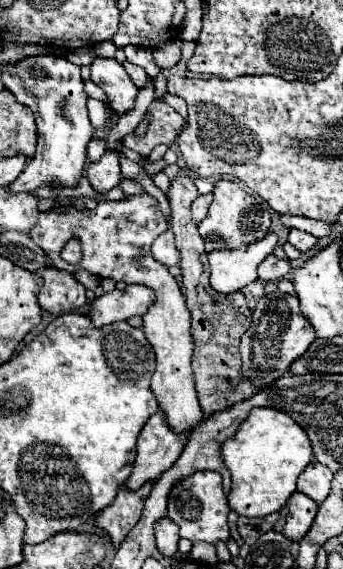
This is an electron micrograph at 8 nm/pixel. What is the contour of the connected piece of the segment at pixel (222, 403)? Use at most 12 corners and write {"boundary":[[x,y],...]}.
{"boundary":[[188,171],[168,201],[192,313],[192,369],[204,415],[246,401],[240,337],[252,321],[240,291],[208,285],[204,241],[190,215]]}

